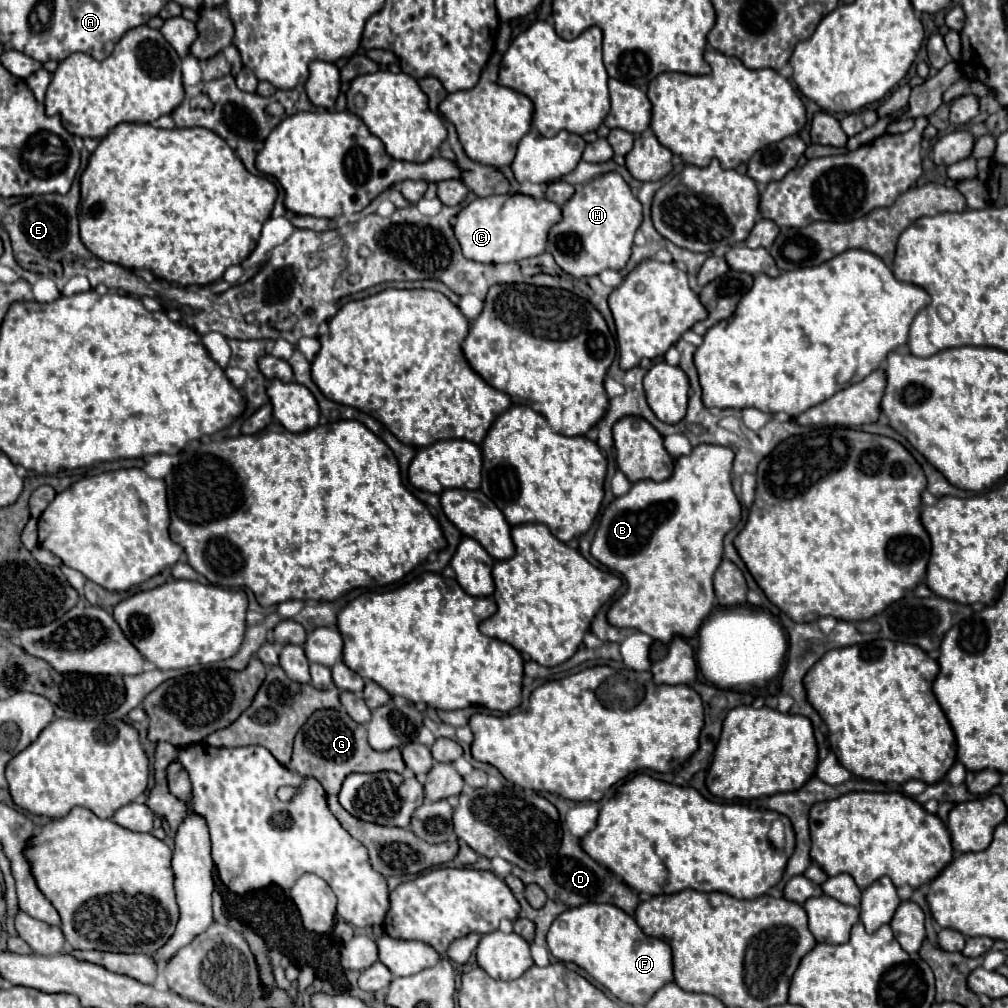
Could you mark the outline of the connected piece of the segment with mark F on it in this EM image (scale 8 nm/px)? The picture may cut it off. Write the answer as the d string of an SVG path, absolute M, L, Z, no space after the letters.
M588 902L562 912L548 930L548 948L560 962L574 962L596 982L626 1004L646 1004L650 996L672 982L672 950L660 940L646 936L636 920L614 904Z

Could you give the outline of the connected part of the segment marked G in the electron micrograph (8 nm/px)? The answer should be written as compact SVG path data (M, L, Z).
M342 708L338 710L318 710L314 712L306 724L298 730L294 740L292 762L288 764L290 772L296 772L304 778L316 778L326 794L338 794L344 778L352 772L380 772L394 770L398 774L406 772L406 764L402 764L402 754L398 748L390 748L386 752L376 752L370 748L366 740L366 728L354 722Z

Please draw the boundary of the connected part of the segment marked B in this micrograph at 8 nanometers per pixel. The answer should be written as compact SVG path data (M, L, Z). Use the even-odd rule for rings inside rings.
M698 444L698 446L692 448L690 454L676 458L676 462L674 462L674 472L672 472L672 476L670 476L668 480L664 480L664 482L652 482L652 480L636 482L636 484L632 484L632 488L630 488L628 494L614 498L614 500L604 508L604 512L602 512L602 516L600 516L600 522L598 522L598 530L596 530L594 542L592 542L592 548L590 548L590 554L592 554L600 564L604 564L604 566L608 566L610 570L618 572L618 574L626 580L626 584L628 584L626 592L610 606L610 610L608 610L608 614L606 614L606 618L608 618L608 622L610 622L612 626L616 626L616 628L636 628L636 630L640 630L640 632L644 632L644 634L648 634L648 636L652 636L652 638L664 642L664 644L668 644L674 636L690 638L690 636L696 634L696 630L700 628L702 620L710 614L712 604L714 604L712 576L714 576L714 570L718 568L718 564L720 564L720 560L722 560L722 538L724 538L724 536L736 526L736 522L740 520L740 502L738 502L738 498L736 498L736 494L734 494L734 490L732 490L732 478L730 478L730 474L732 474L732 460L734 460L734 452L732 452L730 448L726 448L726 446L718 446L718 444Z

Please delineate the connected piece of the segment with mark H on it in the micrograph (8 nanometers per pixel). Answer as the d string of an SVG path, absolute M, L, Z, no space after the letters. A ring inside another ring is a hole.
M608 172L580 186L562 206L562 220L550 228L546 252L574 278L596 276L606 268L622 270L630 258L634 232L640 222L642 204L618 172Z

